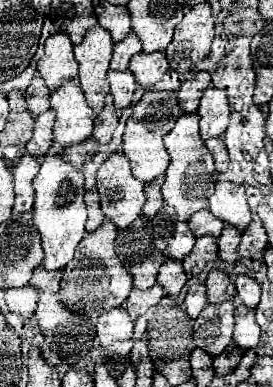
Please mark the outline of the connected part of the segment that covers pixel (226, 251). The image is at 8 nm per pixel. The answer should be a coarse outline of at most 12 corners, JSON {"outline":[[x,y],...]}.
{"outline":[[227,224],[219,236],[219,258],[235,262],[241,230]]}

